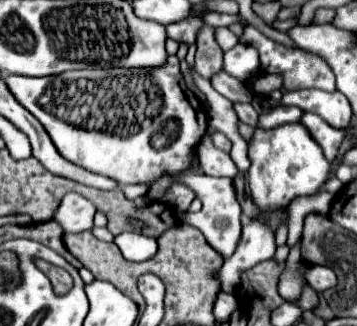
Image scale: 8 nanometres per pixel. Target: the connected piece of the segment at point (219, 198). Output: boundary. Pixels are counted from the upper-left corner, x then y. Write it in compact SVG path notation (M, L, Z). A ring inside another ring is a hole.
M185 170L174 175L164 174L162 177L156 179L156 183L152 185L152 189L148 189L148 199L160 199L164 197L166 189L170 189L172 183L182 183L186 187L190 187L196 197L202 202L202 209L194 213L186 213L182 217L184 223L196 227L202 231L202 235L208 239L210 247L214 247L220 255L224 255L224 259L228 259L236 245L238 245L238 239L241 235L241 207L236 199L236 189L232 187L232 179L230 177L212 177L212 175L206 175L202 171Z

